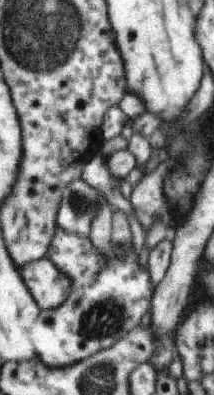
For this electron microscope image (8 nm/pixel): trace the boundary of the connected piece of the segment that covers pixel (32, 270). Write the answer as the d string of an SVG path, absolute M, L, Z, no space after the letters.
M49 257L34 261L21 270L42 311L60 308L72 296L74 283L71 276L59 270L59 266Z

